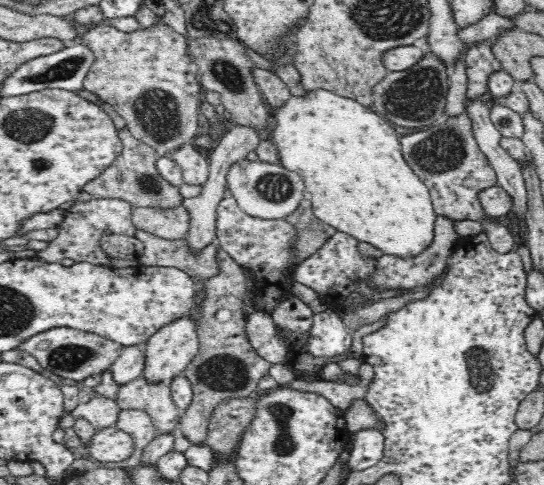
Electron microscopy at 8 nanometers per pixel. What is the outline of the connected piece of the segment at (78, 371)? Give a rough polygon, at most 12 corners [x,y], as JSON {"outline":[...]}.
{"outline":[[58,327],[21,342],[44,369],[83,381],[102,374],[123,346]]}

